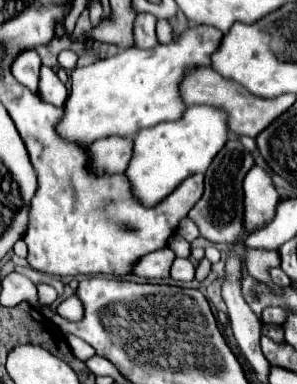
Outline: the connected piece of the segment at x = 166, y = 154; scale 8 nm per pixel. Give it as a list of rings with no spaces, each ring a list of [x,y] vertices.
[[[189,106],[179,120],[161,122],[155,128],[141,130],[133,140],[133,158],[125,170],[133,198],[137,198],[137,202],[143,206],[159,204],[167,194],[171,194],[171,190],[175,190],[175,186],[179,186],[179,182],[183,182],[191,174],[205,172],[215,154],[223,148],[225,140],[227,140],[227,120],[221,114],[221,110],[215,110],[211,106]]]

